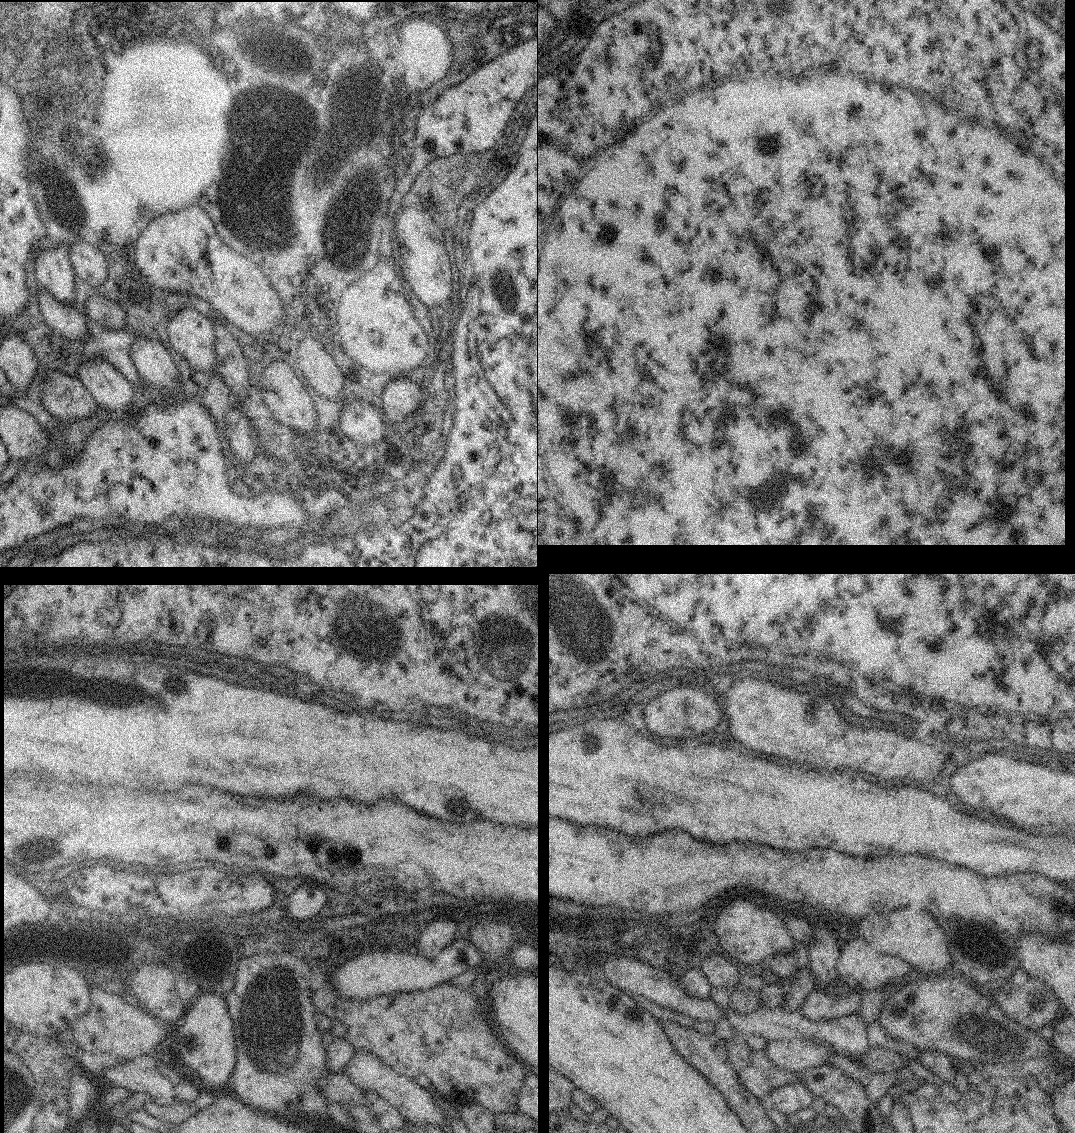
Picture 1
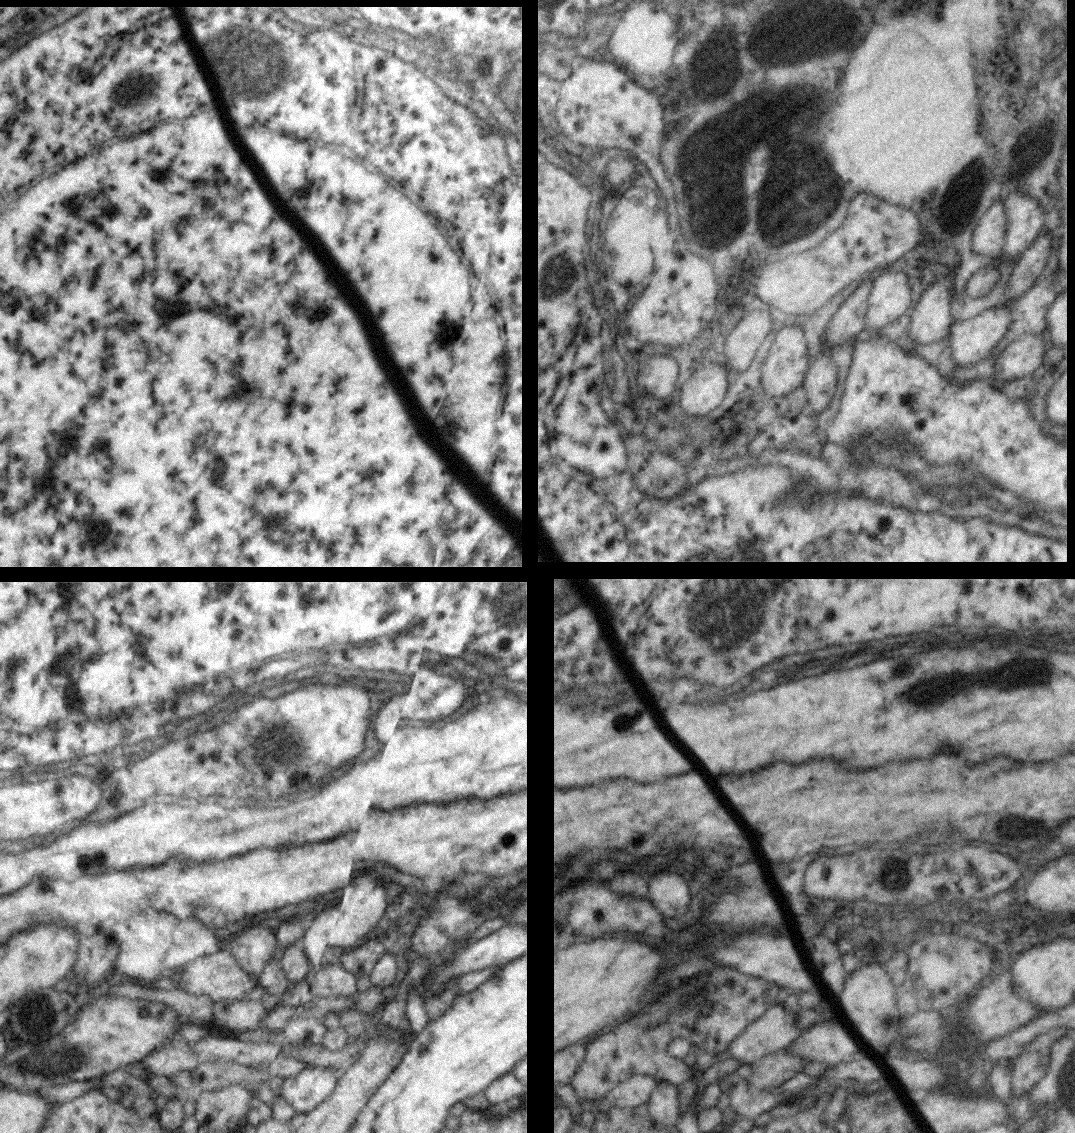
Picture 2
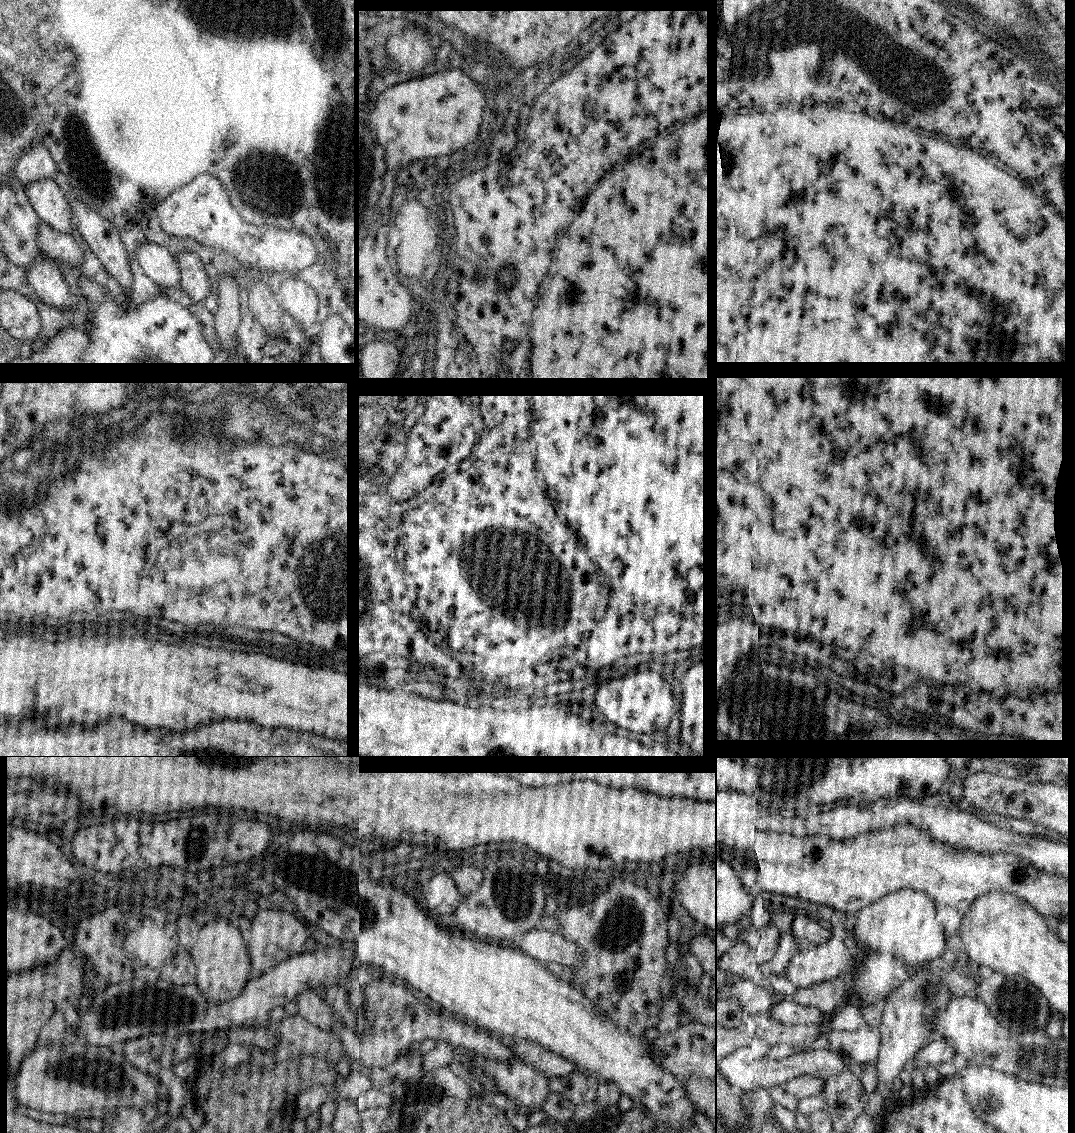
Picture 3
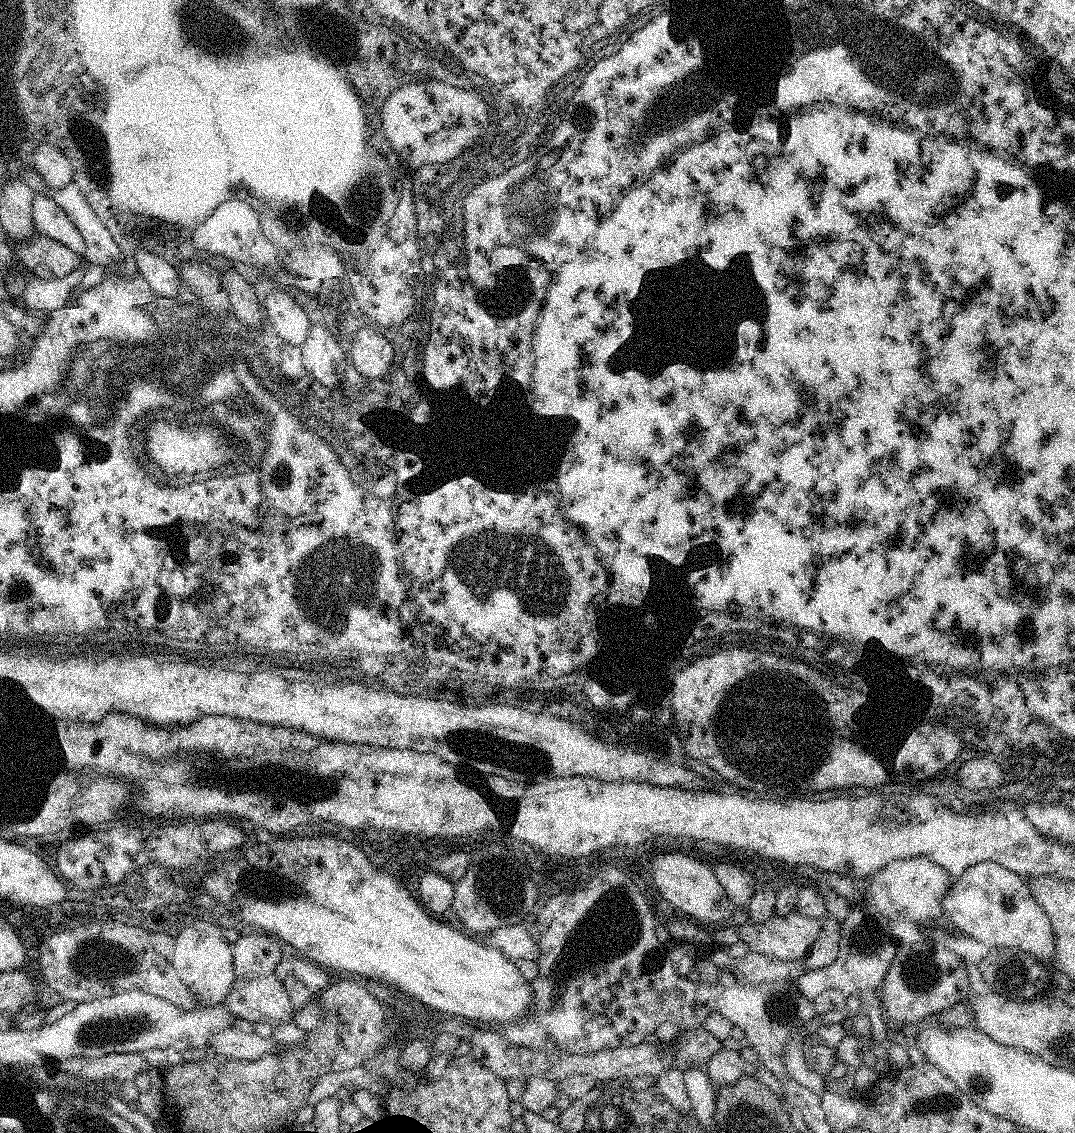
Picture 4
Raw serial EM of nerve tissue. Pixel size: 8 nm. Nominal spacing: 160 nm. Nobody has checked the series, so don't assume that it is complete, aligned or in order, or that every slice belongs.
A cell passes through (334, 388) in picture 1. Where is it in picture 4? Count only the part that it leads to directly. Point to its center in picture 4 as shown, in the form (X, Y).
(287, 317)

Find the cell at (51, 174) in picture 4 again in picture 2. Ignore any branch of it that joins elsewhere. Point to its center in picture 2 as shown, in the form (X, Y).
(1024, 215)

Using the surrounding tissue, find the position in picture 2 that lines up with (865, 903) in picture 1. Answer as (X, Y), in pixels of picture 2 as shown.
(211, 920)

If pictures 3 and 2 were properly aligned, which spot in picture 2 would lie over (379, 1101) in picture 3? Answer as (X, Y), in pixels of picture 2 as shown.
(725, 1093)

